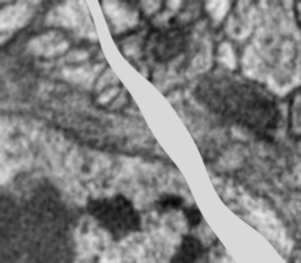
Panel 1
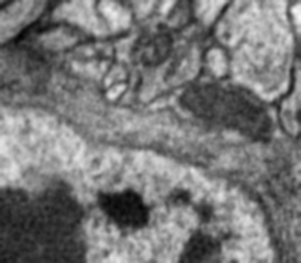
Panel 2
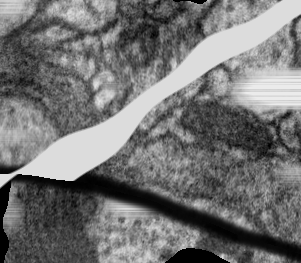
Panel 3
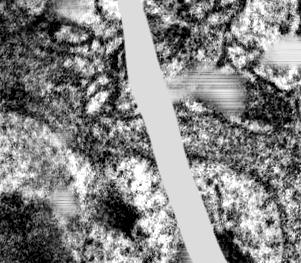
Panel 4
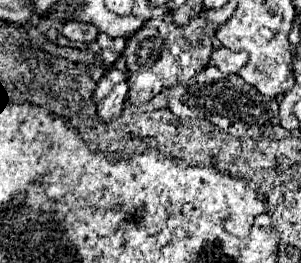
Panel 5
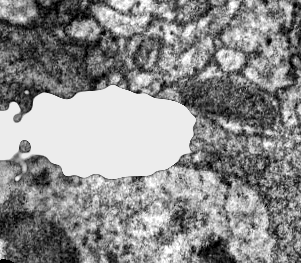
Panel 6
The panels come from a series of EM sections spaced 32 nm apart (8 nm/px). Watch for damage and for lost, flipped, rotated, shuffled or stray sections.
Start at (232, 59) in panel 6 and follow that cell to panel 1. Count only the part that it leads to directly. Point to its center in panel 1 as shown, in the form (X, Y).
(226, 58)

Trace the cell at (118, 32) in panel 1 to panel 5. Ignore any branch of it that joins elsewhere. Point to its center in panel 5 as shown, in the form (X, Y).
(120, 2)

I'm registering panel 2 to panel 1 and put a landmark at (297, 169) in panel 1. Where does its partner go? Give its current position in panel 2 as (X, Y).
(295, 170)

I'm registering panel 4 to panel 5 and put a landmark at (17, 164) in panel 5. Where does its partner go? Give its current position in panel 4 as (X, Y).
(9, 167)

